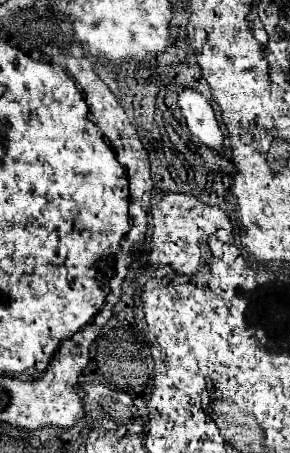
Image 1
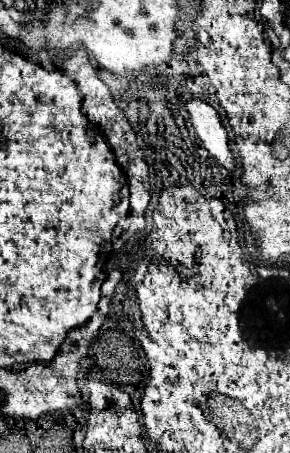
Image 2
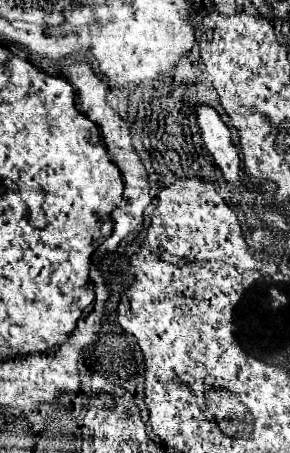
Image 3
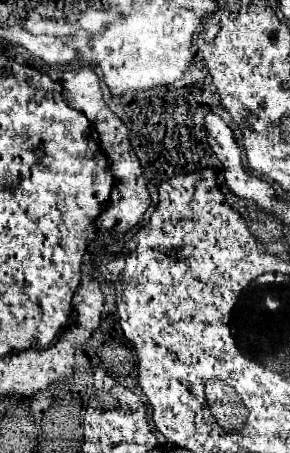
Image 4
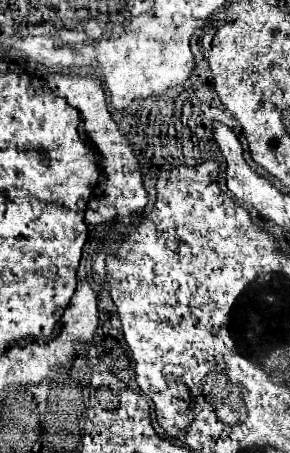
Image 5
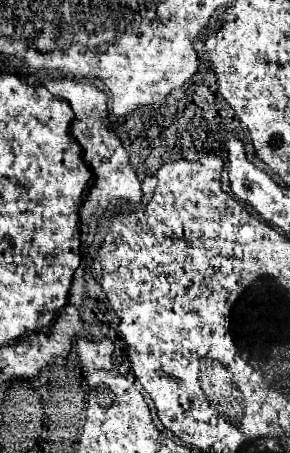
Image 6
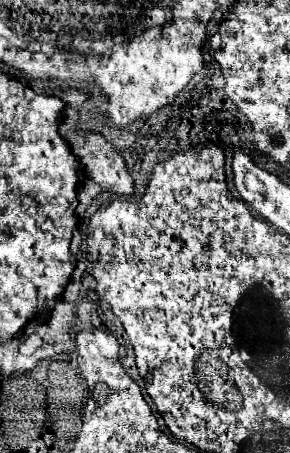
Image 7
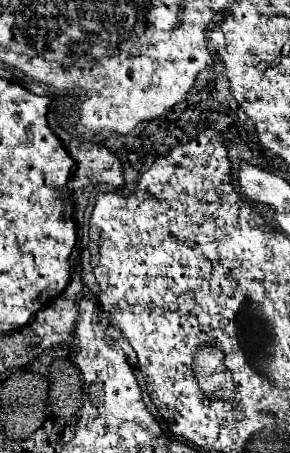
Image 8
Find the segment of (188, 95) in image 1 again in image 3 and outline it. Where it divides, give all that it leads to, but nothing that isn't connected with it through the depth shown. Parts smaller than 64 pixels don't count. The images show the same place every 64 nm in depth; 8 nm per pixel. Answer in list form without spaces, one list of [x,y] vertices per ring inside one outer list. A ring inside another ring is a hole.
[[[194,106],[196,122],[202,132],[202,140],[210,150],[214,162],[222,168],[226,180],[236,188],[246,188],[240,182],[240,158],[230,140],[230,130],[212,106]]]

